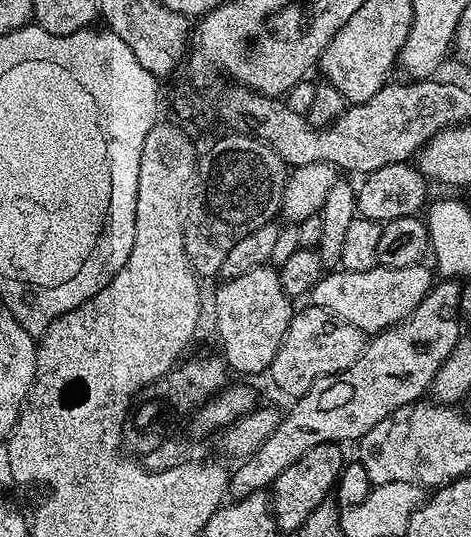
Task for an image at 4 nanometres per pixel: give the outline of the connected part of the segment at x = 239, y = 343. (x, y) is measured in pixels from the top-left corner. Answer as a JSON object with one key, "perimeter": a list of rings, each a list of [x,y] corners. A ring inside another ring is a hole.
{"perimeter":[[[272,265],[256,266],[251,272],[243,272],[243,276],[226,278],[220,283],[217,295],[213,298],[213,314],[217,317],[217,338],[221,341],[220,353],[228,369],[237,374],[262,374],[268,371],[275,360],[275,352],[279,352],[279,344],[283,344],[283,336],[291,324],[295,313],[294,299],[289,297],[285,286],[279,284],[277,270]]]}

